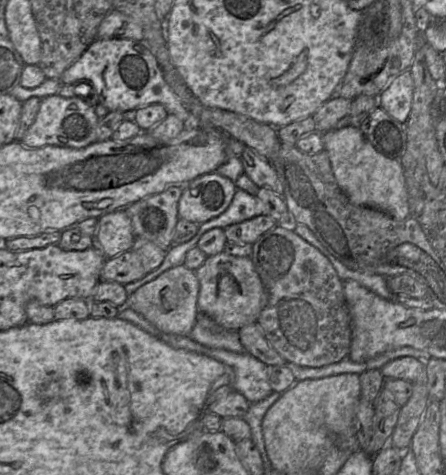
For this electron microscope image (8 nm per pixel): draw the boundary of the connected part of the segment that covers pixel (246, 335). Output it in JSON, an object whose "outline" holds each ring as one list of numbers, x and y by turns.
{"outline":[[257,323,245,325,237,332,245,352,267,366,286,365,287,361,270,346]]}

